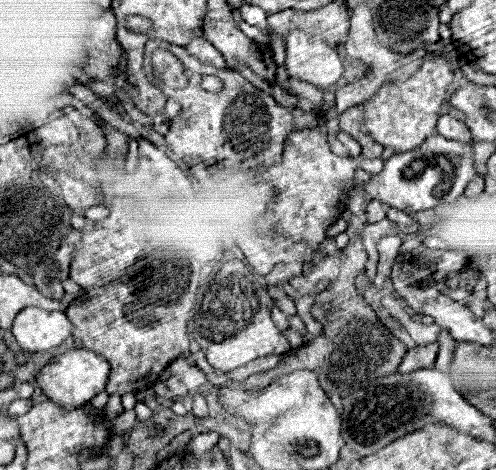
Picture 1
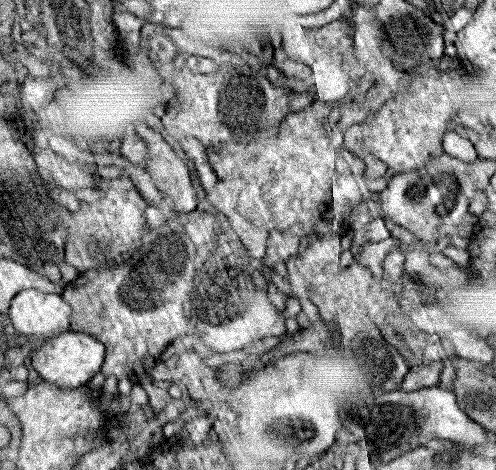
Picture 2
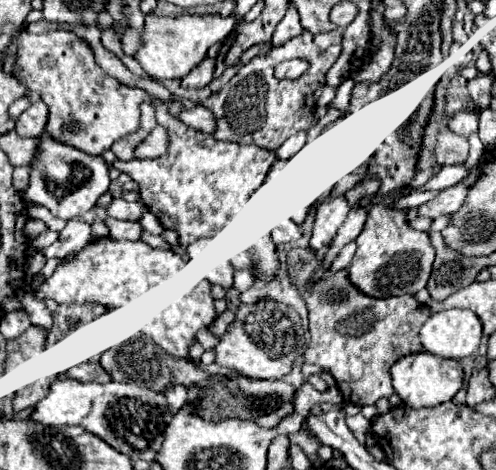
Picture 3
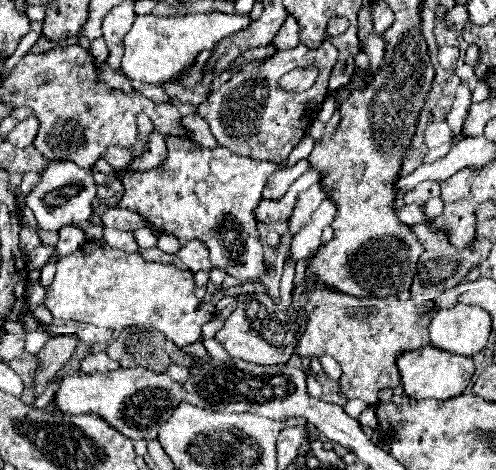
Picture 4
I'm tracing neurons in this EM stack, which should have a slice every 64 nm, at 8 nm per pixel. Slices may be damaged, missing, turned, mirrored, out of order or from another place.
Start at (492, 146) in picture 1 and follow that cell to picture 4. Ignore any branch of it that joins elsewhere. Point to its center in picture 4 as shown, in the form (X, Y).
(22, 160)

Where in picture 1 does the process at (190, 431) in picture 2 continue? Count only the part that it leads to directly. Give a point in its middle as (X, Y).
(199, 443)

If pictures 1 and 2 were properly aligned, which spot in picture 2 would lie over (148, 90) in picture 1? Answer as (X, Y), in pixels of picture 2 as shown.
(144, 72)

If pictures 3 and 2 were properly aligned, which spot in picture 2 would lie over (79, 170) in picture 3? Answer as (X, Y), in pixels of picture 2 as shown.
(417, 193)

